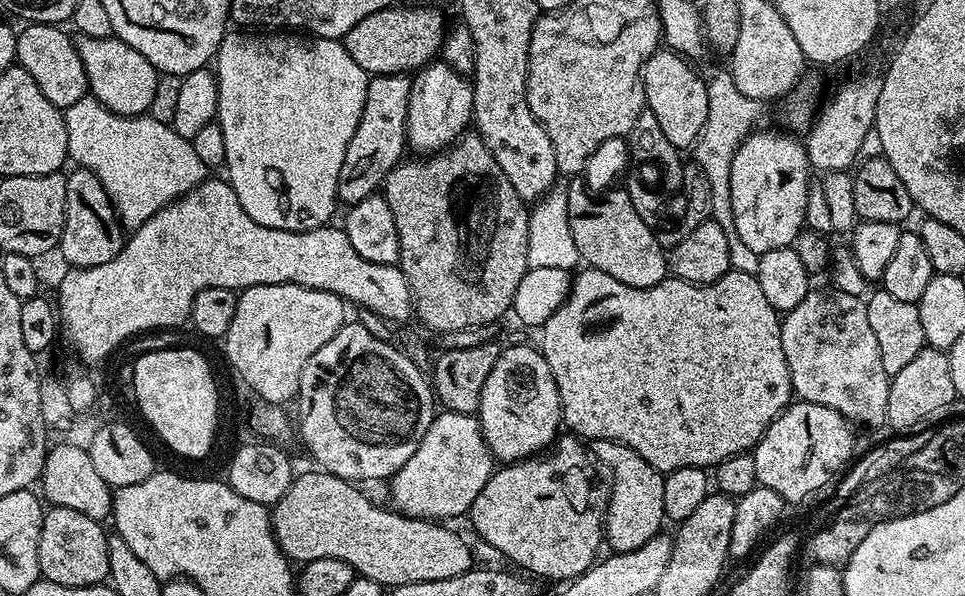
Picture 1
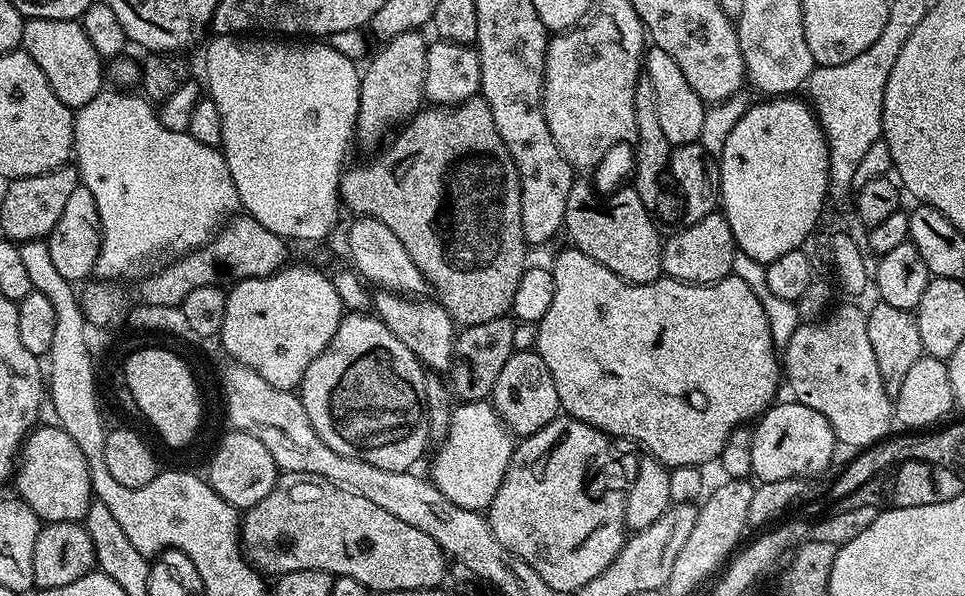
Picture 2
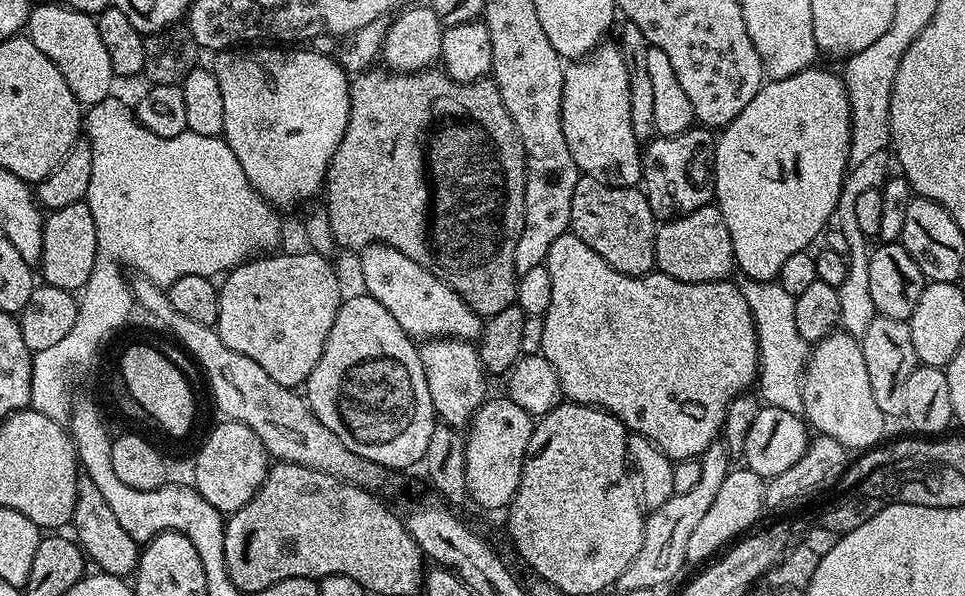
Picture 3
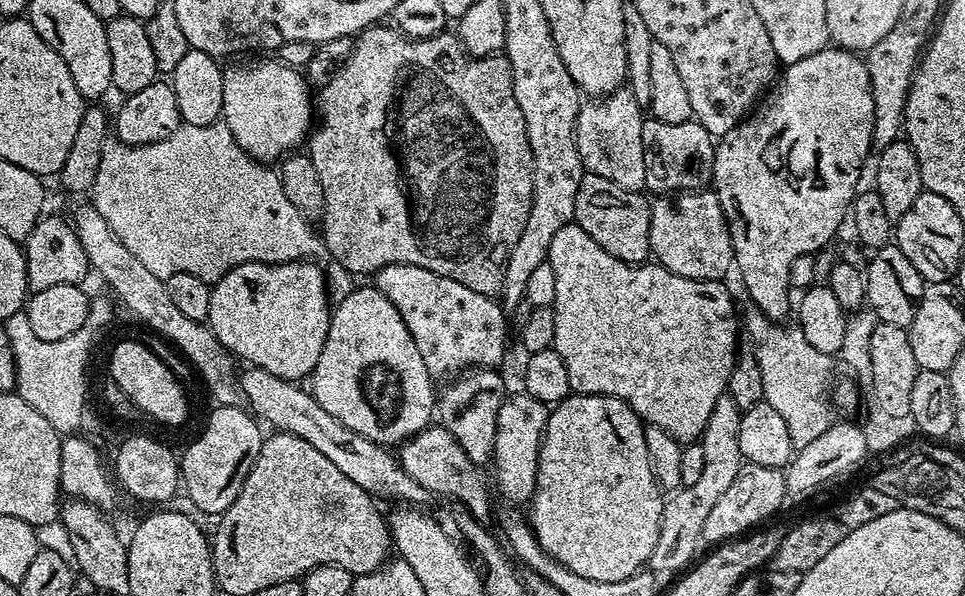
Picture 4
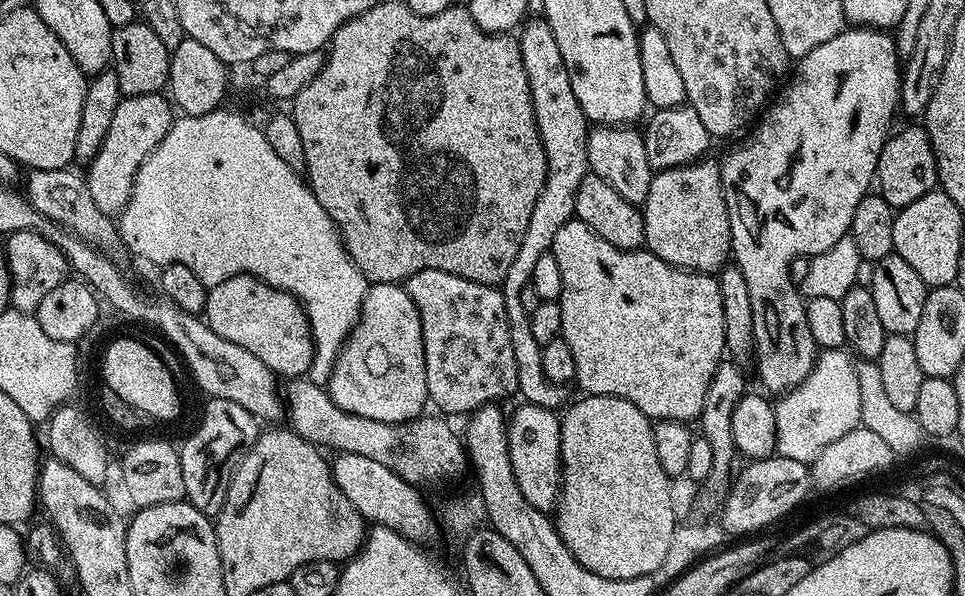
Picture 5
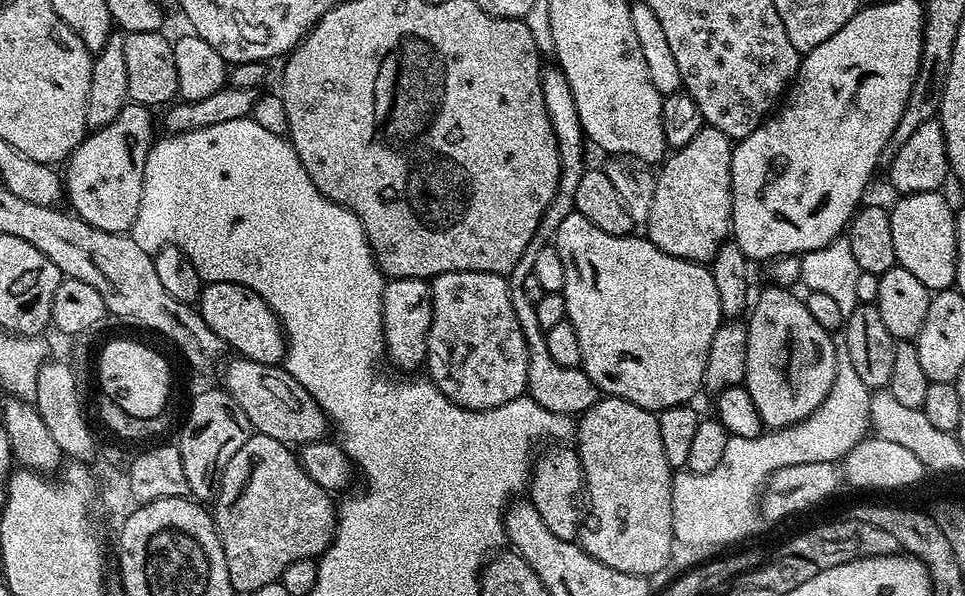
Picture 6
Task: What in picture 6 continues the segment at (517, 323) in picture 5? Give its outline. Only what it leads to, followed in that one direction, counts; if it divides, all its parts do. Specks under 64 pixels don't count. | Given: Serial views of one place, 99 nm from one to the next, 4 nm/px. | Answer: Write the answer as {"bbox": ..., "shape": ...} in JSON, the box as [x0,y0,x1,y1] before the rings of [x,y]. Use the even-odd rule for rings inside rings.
{"bbox":[510,66,602,417],"shape":[[[558,66],[545,67],[540,73],[542,78],[542,98],[546,98],[546,110],[550,114],[550,122],[554,126],[554,134],[558,138],[558,154],[560,155],[560,185],[556,191],[556,197],[550,202],[550,206],[544,212],[544,217],[540,223],[540,228],[536,232],[536,239],[530,242],[530,246],[526,250],[526,254],[522,254],[522,258],[518,262],[516,272],[523,274],[531,272],[534,266],[534,258],[536,251],[542,247],[541,242],[547,241],[550,234],[556,233],[558,226],[562,222],[562,218],[566,218],[574,210],[572,199],[574,198],[574,190],[578,190],[578,182],[582,182],[582,174],[586,170],[584,164],[584,144],[586,145],[586,137],[584,135],[584,127],[580,124],[578,118],[578,110],[574,102],[574,94],[570,90],[570,82],[566,82],[564,71]],[[523,287],[512,288],[510,302],[514,302],[514,314],[518,314],[518,326],[522,326],[522,334],[526,338],[528,347],[528,391],[527,395],[532,397],[538,406],[546,406],[554,414],[563,416],[579,417],[586,410],[590,410],[601,399],[602,393],[594,381],[586,375],[584,369],[571,368],[570,366],[558,366],[554,358],[550,358],[550,350],[546,350],[546,328],[540,325],[540,316],[537,305],[526,298]]]}

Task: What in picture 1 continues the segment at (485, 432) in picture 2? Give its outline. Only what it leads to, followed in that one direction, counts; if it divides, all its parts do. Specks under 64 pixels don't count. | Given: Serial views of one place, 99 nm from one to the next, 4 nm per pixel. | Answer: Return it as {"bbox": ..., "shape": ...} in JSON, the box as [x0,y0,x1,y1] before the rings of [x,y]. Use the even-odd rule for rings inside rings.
{"bbox":[390,411,494,522],"shape":[[[437,411],[422,442],[418,442],[418,450],[390,477],[391,507],[404,516],[437,522],[447,521],[447,516],[465,515],[493,471],[494,457],[480,433],[479,419],[466,413]]]}

